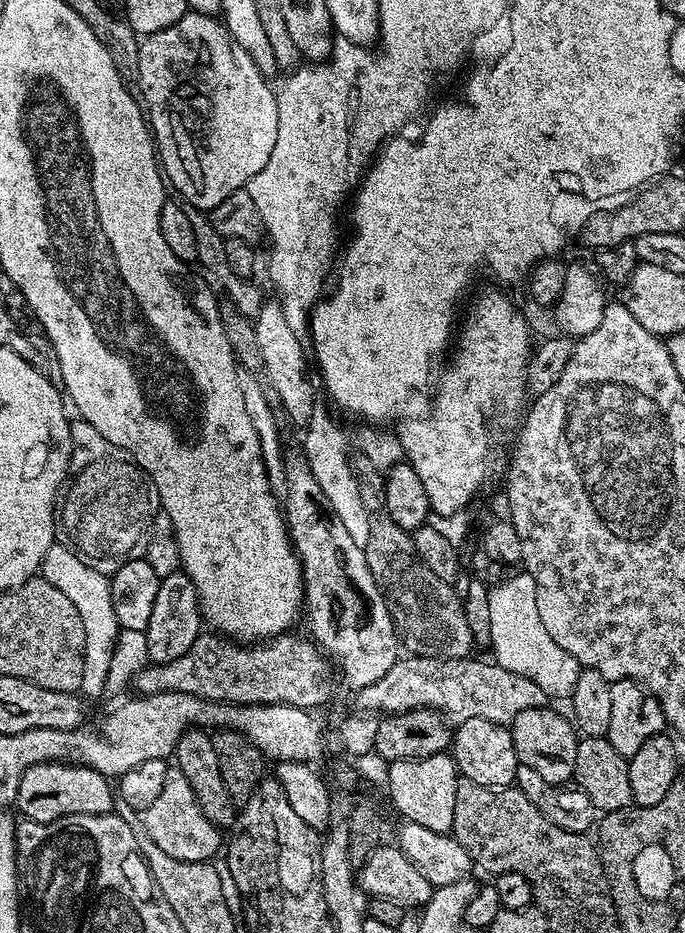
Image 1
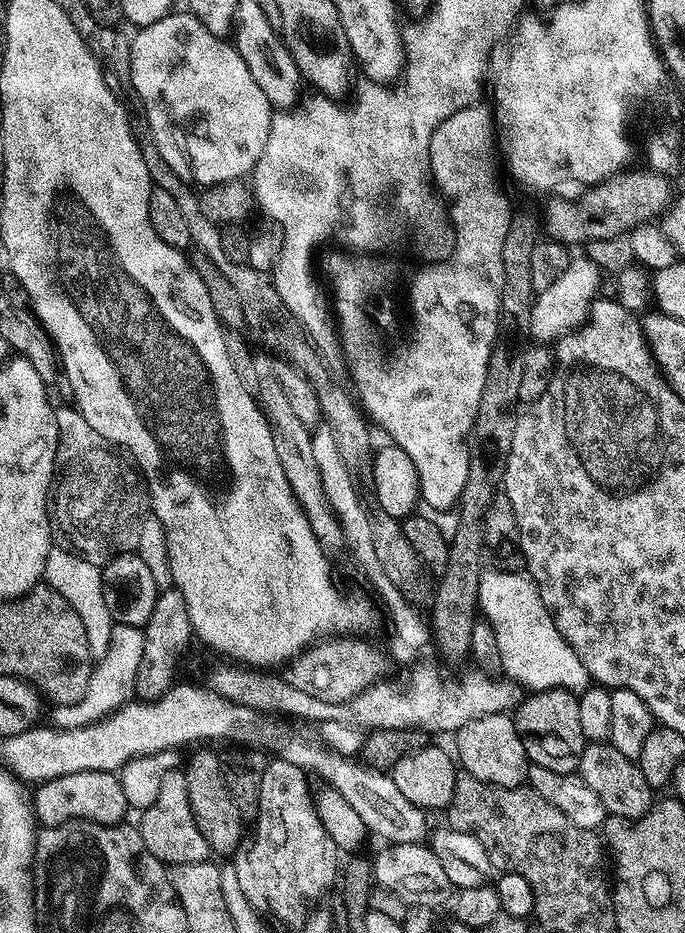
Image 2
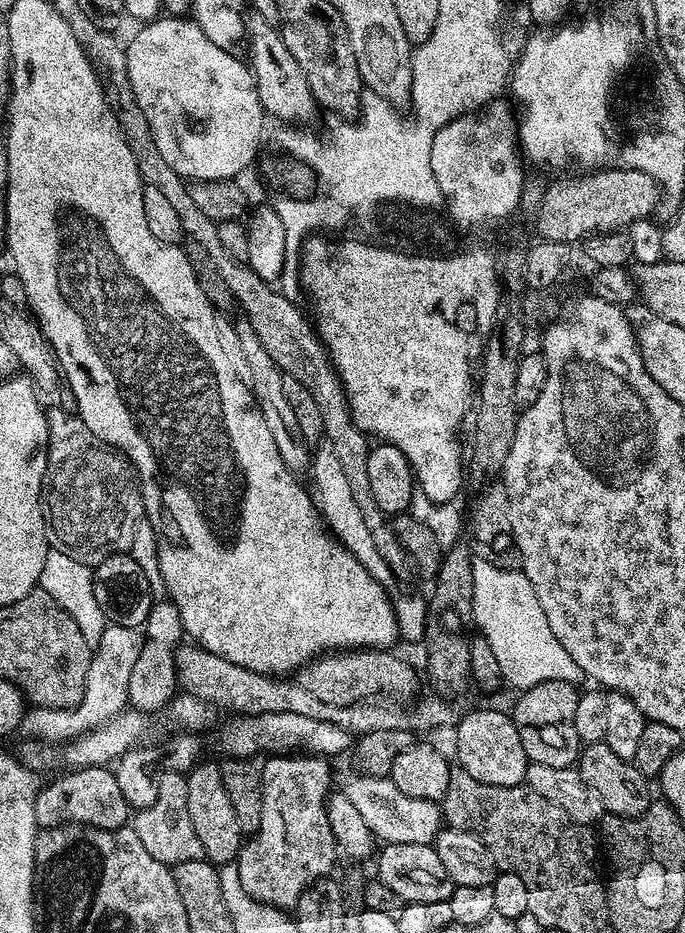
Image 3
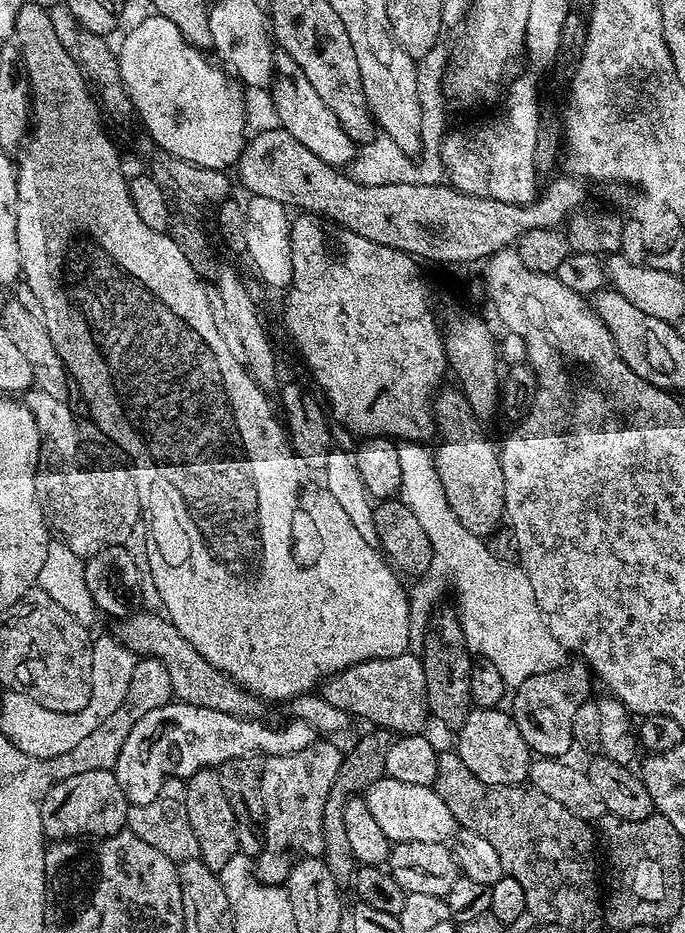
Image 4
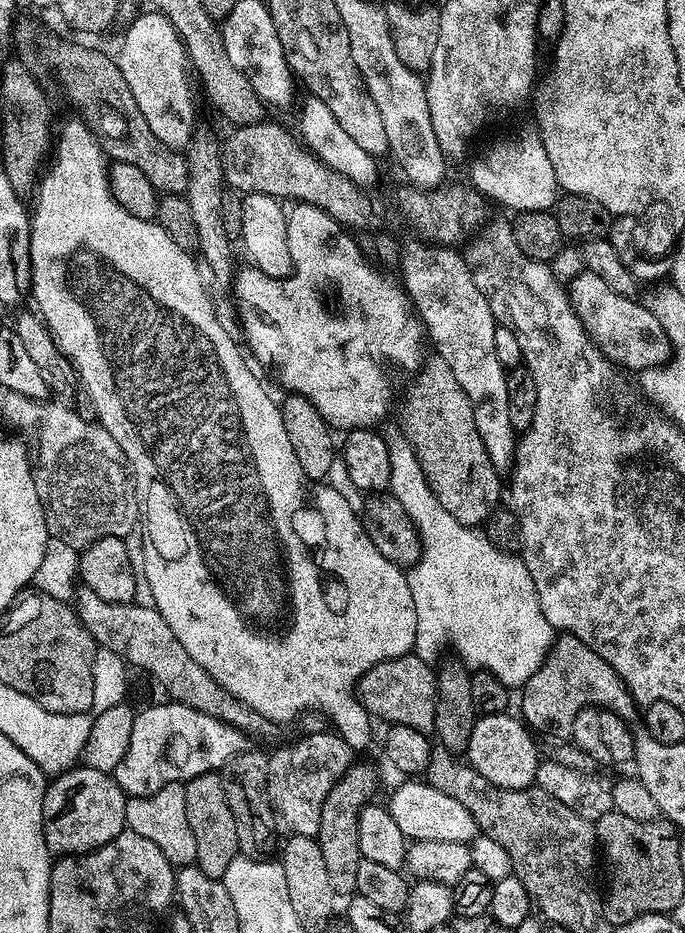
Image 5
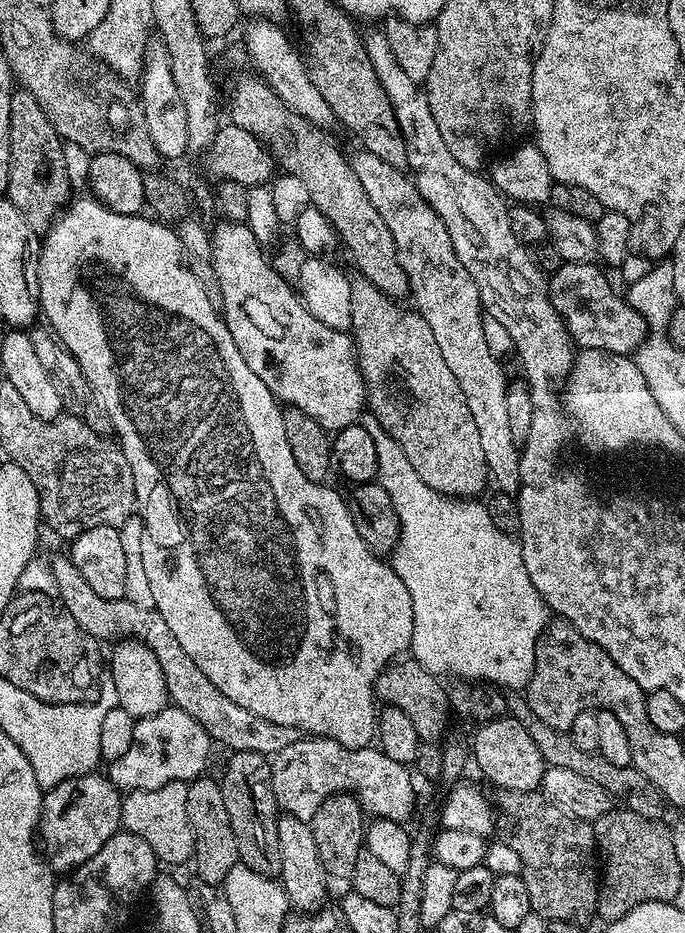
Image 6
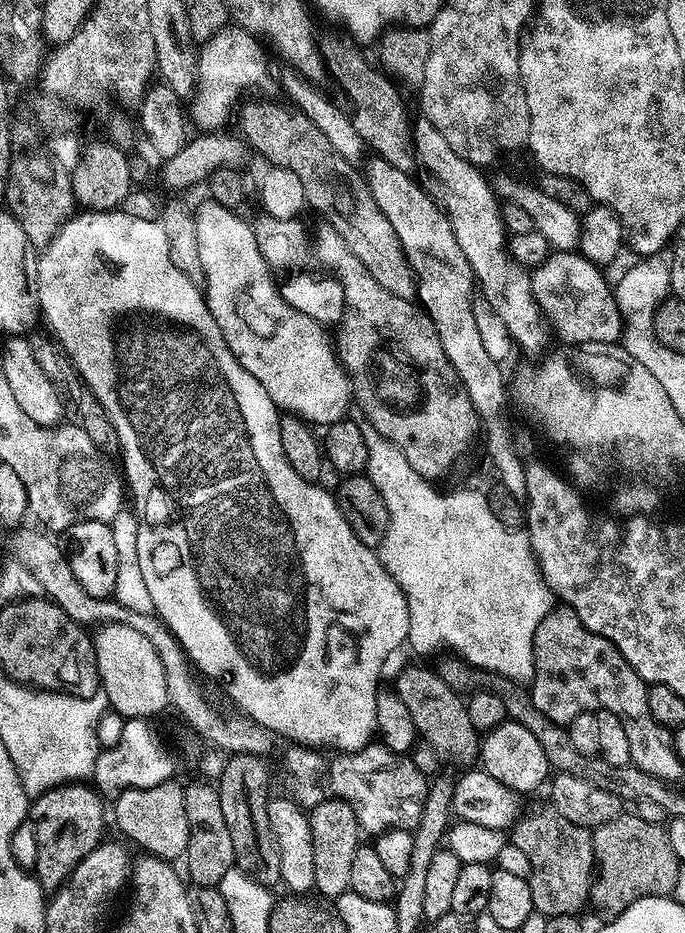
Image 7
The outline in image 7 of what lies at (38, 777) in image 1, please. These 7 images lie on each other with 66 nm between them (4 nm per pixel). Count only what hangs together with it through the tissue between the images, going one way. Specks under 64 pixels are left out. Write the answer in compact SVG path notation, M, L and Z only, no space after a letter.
M84 782L60 784L35 797L30 804L30 820L36 823L36 868L34 875L45 890L55 890L68 875L105 839L104 804L101 793Z

